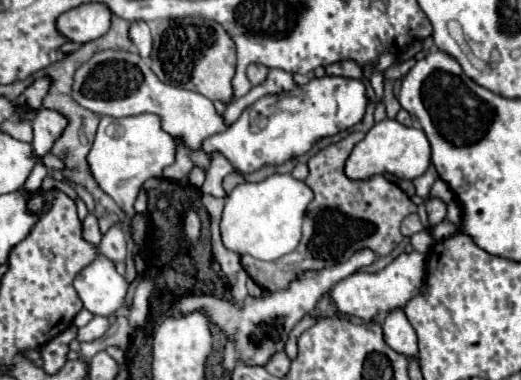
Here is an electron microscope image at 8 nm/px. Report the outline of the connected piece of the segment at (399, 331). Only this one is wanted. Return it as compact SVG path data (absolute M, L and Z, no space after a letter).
M394 310L380 324L382 324L384 340L392 350L396 350L398 354L402 354L406 358L416 358L416 354L418 354L416 332L410 326L410 322L406 320L402 310Z

